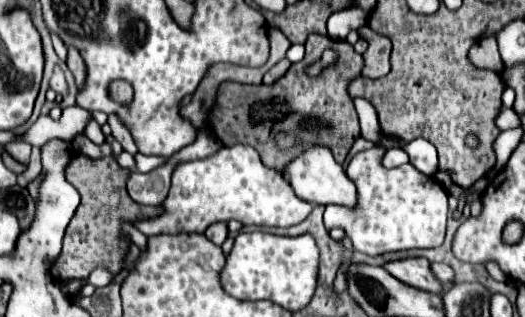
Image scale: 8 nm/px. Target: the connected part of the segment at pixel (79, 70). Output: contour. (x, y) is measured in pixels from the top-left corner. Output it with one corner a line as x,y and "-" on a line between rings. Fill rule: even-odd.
69,49
67,67
69,67
69,71
73,73
77,87
83,85
83,81
85,81
85,73
87,73
87,71
85,71
85,63
83,63
83,59
79,57
79,53
75,53
75,49

